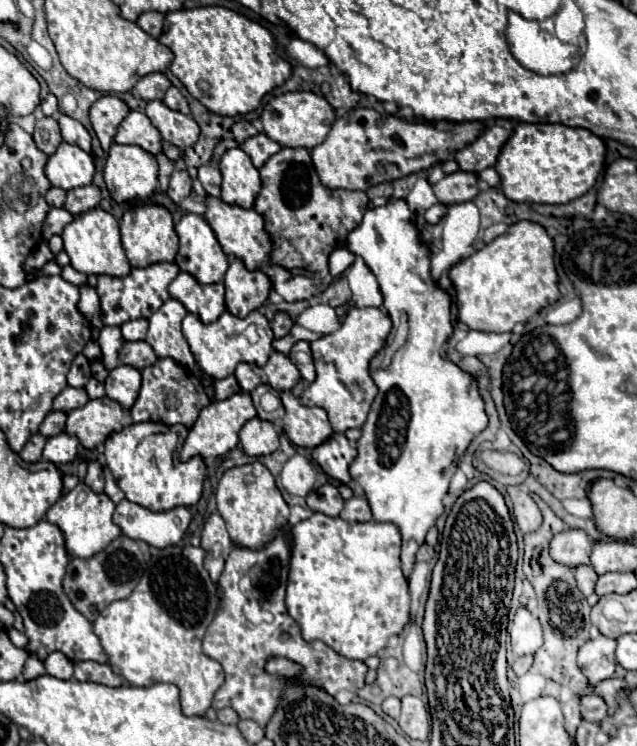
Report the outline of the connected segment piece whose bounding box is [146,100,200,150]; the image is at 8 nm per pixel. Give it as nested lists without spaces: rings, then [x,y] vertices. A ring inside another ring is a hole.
[[[158,100],[148,102],[146,116],[158,128],[162,138],[178,146],[180,150],[186,150],[188,146],[192,146],[200,136],[200,126],[194,122],[194,118],[182,112],[170,110],[164,102],[158,102]]]

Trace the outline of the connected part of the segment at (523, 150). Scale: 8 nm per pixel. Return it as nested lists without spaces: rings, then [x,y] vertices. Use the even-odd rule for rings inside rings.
[[[520,122],[498,156],[496,170],[502,176],[502,192],[514,202],[566,204],[584,196],[598,180],[606,160],[602,138],[584,128],[564,124]]]

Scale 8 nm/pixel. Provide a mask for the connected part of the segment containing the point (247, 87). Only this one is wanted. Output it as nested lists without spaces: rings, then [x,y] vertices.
[[[220,6],[168,12],[160,42],[174,52],[174,62],[170,64],[172,74],[198,102],[222,116],[256,110],[264,96],[282,86],[292,74],[290,62],[278,54],[270,30]]]

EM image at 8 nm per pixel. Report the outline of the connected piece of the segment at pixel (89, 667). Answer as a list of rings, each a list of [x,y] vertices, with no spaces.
[[[78,662],[74,668],[74,678],[80,682],[96,682],[104,686],[128,684],[122,676],[112,672],[110,664],[98,664],[98,662]]]

